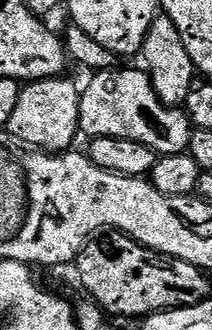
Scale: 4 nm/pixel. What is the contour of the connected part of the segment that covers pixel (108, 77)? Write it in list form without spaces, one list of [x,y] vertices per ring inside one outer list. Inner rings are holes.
[[[110,69],[96,72],[93,79],[81,91],[79,105],[80,134],[90,140],[99,137],[115,137],[127,141],[139,141],[158,156],[174,155],[188,151],[194,126],[181,107],[169,107],[155,93],[148,74],[144,70],[121,71]]]

